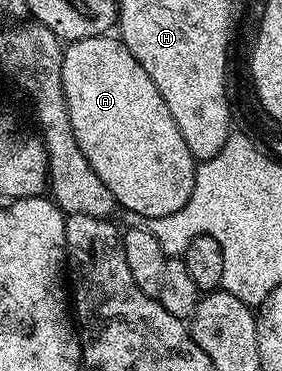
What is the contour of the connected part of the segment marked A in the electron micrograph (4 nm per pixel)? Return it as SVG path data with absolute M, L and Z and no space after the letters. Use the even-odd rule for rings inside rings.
M114 35L89 37L69 42L62 51L62 90L66 99L66 110L84 159L100 175L100 183L112 191L115 202L125 212L141 217L163 217L180 211L192 195L196 162L164 103L164 95L156 91L156 83L148 79L148 71L128 51L124 42Z

